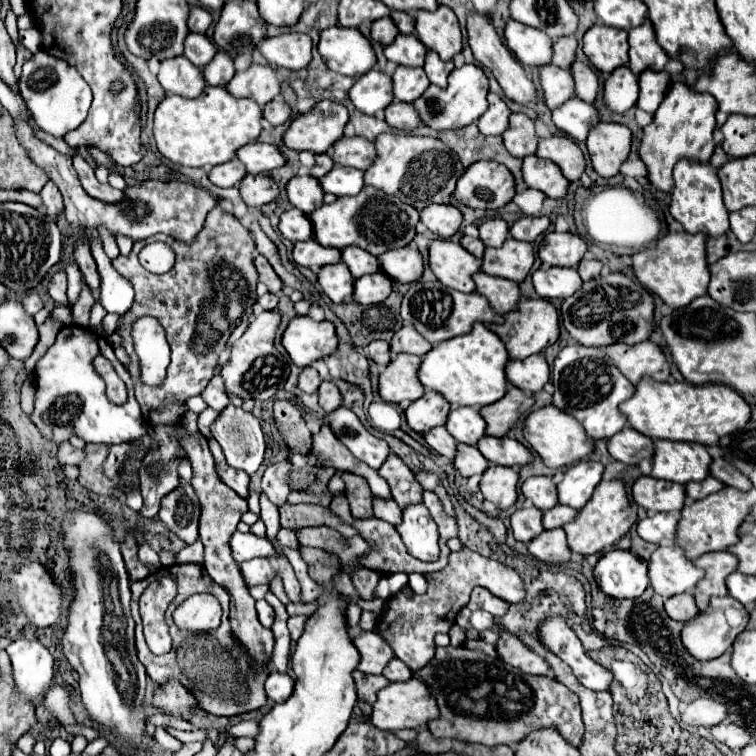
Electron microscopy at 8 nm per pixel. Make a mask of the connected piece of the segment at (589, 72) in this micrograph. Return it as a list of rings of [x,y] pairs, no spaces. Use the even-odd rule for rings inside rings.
[[[574,62],[570,66],[570,72],[572,72],[572,78],[574,78],[574,92],[580,100],[584,102],[594,102],[596,98],[596,92],[598,92],[598,78],[596,78],[596,72],[582,64],[582,62]]]

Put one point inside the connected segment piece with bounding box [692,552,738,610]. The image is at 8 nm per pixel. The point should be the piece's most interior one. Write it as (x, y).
(717, 565)

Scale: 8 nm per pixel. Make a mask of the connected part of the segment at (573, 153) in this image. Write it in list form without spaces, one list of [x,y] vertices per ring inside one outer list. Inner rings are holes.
[[[548,136],[548,138],[542,138],[538,142],[536,156],[552,160],[554,164],[558,164],[560,170],[562,170],[562,174],[570,182],[578,180],[580,174],[586,168],[582,150],[576,146],[574,140],[570,140],[566,136]]]

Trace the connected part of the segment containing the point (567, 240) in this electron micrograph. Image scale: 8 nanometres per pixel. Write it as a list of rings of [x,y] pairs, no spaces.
[[[548,232],[540,244],[538,258],[542,264],[548,266],[566,266],[574,268],[586,254],[588,246],[578,234],[560,234],[560,232]]]

